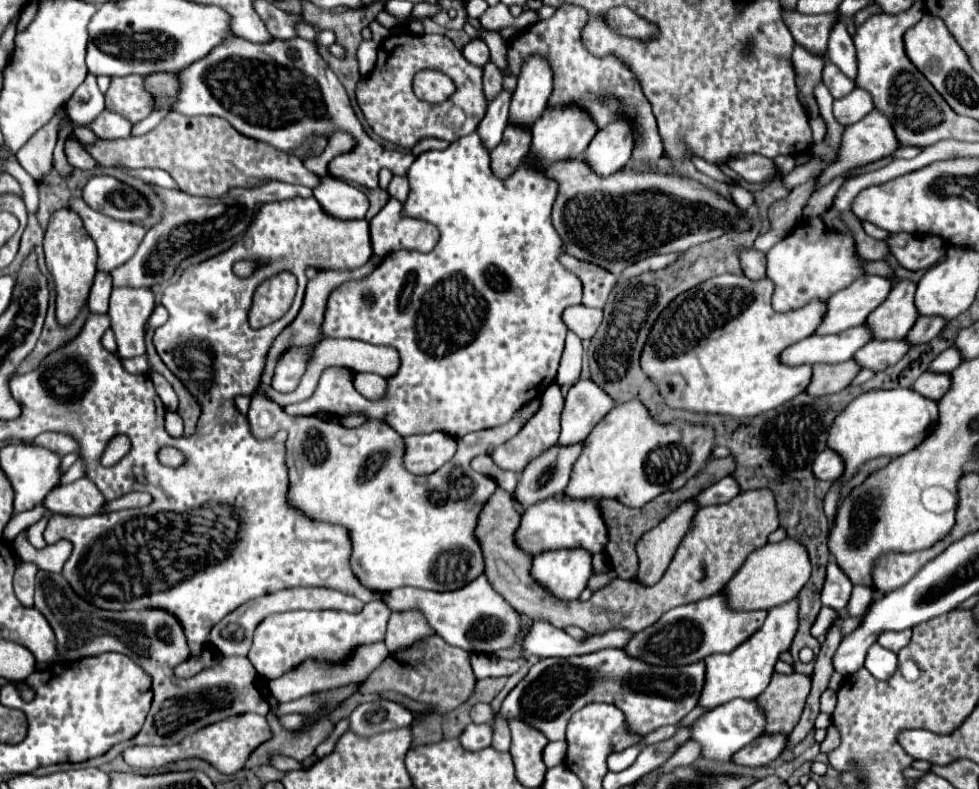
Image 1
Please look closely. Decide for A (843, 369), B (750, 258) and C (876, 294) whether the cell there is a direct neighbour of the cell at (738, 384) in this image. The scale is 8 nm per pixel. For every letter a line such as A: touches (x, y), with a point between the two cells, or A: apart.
A: touches (810, 379)
B: touches (753, 279)
C: touches (821, 317)

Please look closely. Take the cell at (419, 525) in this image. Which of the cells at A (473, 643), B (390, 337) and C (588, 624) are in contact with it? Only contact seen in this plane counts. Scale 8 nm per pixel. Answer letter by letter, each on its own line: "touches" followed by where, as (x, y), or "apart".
A: touches (432, 590)
B: touches (500, 424)
C: touches (474, 534)

